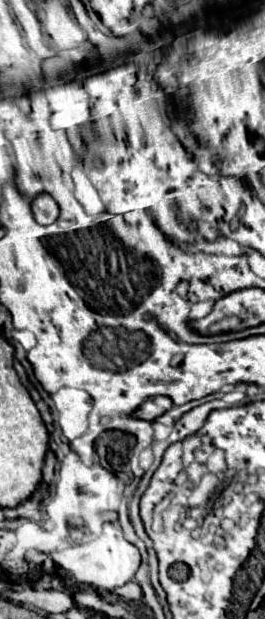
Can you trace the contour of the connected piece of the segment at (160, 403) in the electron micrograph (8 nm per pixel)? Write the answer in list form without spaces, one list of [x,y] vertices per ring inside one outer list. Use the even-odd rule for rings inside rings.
[[[164,395],[150,397],[148,401],[144,401],[144,403],[140,405],[140,409],[136,411],[136,417],[142,417],[142,419],[152,421],[152,419],[160,417],[162,413],[166,413],[168,409],[172,409],[172,407],[174,407],[174,403],[172,403],[170,397],[164,397]]]

